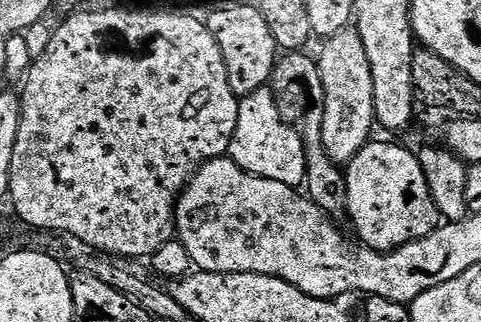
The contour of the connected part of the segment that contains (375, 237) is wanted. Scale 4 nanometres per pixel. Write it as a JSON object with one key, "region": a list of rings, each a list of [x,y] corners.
{"region":[[[371,140],[368,141],[346,167],[344,173],[346,184],[346,198],[344,200],[346,213],[348,218],[350,216],[353,220],[356,232],[360,238],[363,239],[360,241],[362,241],[366,247],[398,247],[403,240],[399,232],[402,224],[403,222],[409,221],[411,217],[415,222],[416,228],[419,230],[418,233],[425,236],[440,225],[441,215],[429,192],[428,184],[418,157],[411,156],[411,158],[407,158],[402,156],[402,154],[402,150],[391,142],[375,142],[375,140]]]}

